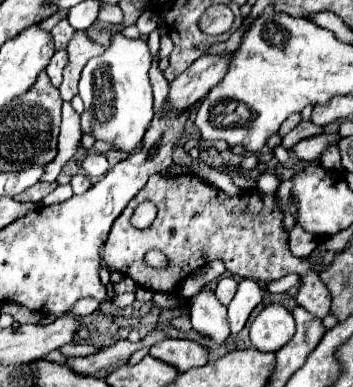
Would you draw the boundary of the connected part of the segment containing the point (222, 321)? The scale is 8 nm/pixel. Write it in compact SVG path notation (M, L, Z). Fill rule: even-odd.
M201 290L191 298L191 324L193 330L205 338L211 338L217 346L229 338L227 308L219 304L211 290Z

